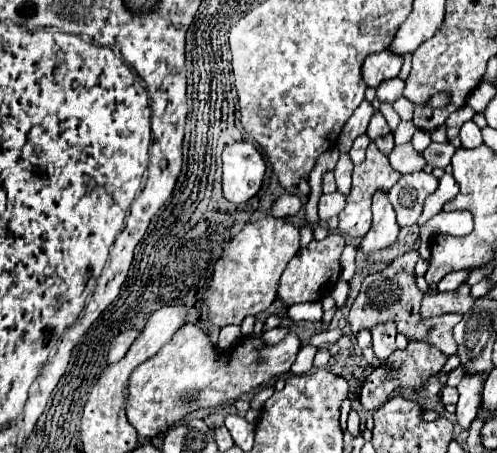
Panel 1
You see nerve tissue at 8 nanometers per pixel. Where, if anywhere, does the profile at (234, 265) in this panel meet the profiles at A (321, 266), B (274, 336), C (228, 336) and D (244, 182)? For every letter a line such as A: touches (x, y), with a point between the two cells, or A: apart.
A: touches (283, 271)
B: apart
C: touches (230, 324)
D: apart

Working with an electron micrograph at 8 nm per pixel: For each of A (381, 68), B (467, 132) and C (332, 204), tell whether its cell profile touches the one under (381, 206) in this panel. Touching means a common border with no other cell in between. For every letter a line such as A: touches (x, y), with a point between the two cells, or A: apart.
A: apart
B: apart
C: apart

